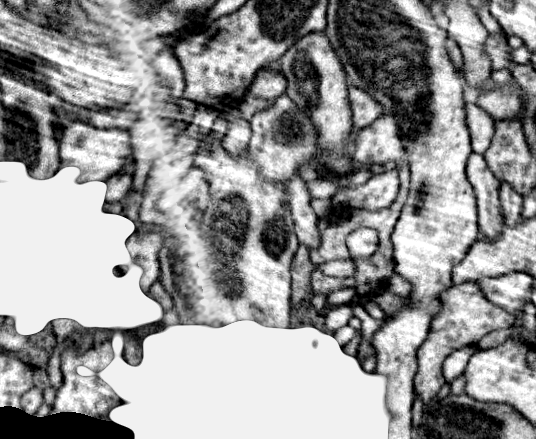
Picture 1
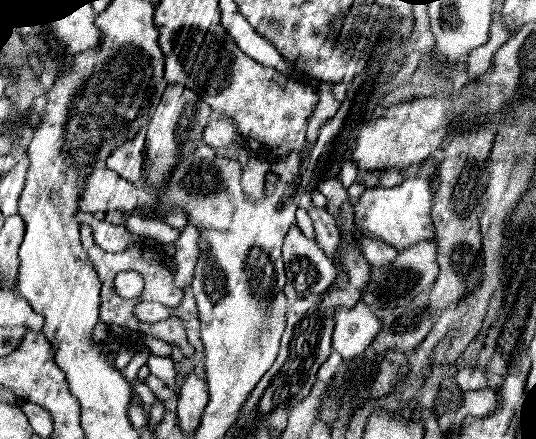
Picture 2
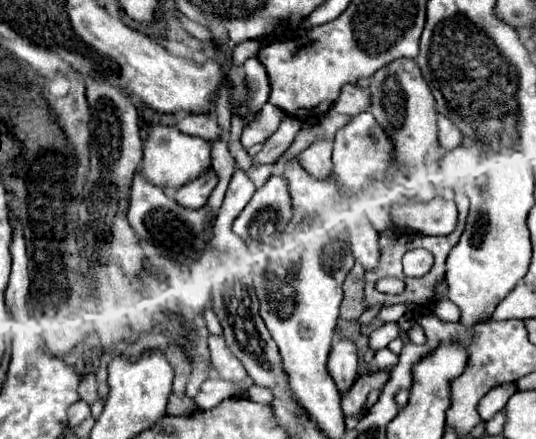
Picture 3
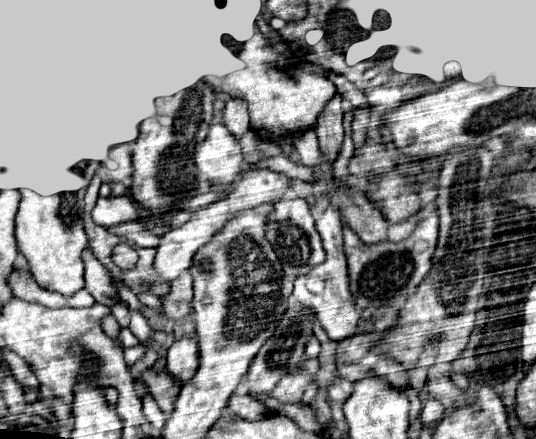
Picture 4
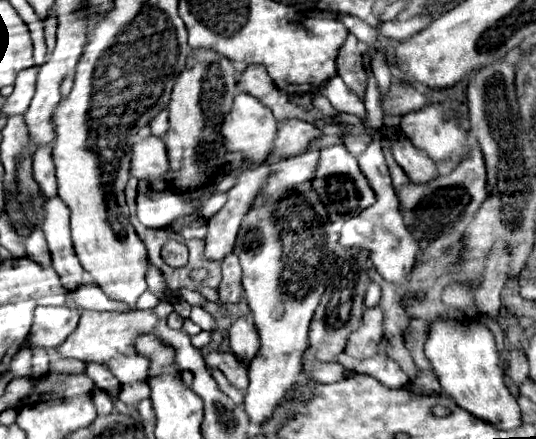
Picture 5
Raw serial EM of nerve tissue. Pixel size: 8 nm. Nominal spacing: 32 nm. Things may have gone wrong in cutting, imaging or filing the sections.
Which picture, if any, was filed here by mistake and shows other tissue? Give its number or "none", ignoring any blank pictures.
none

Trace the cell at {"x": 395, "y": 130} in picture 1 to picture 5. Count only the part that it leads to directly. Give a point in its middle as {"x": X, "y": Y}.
{"x": 149, "y": 160}

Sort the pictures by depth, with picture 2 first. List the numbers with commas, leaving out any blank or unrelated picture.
2, 1, 3, 5, 4

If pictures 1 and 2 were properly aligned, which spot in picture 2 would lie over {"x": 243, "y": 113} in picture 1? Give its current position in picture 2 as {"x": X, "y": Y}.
{"x": 248, "y": 164}

